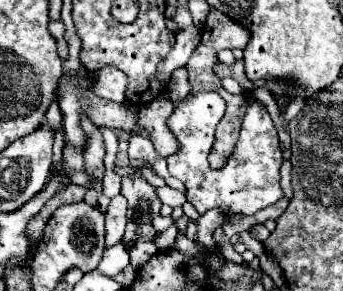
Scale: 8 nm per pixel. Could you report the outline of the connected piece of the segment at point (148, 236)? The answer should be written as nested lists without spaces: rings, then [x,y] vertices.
[[[145,223],[139,226],[139,233],[135,233],[135,239],[131,241],[131,245],[135,245],[139,239],[143,241],[153,241],[157,237],[158,232],[153,228],[151,223]]]

